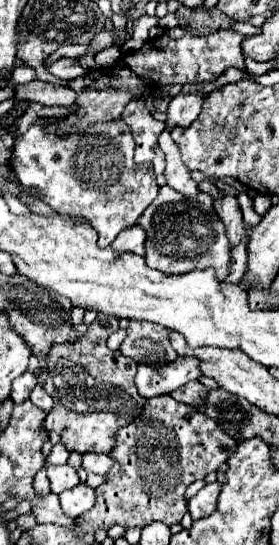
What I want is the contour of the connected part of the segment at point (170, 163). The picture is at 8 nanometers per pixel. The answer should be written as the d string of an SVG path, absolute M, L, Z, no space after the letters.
M167 129L159 137L159 147L165 153L165 161L167 161L167 169L165 169L167 185L173 187L175 191L183 193L185 197L193 197L199 191L197 183L191 179L189 169L185 169L185 165L181 161L181 153L177 149L177 143L173 143Z

